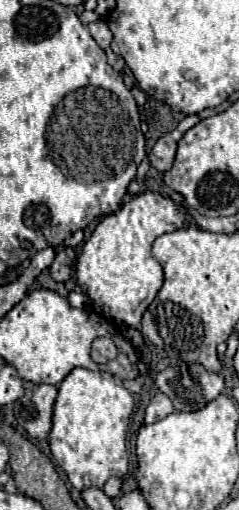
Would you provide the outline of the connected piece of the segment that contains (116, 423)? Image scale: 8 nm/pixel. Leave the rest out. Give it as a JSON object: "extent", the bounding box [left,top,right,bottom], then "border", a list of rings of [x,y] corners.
{"extent":[49,367,133,489],"border":[[[79,367],[63,379],[55,401],[49,447],[75,489],[103,487],[109,477],[127,473],[125,435],[133,407],[133,395],[123,385],[117,385],[109,371]]]}

